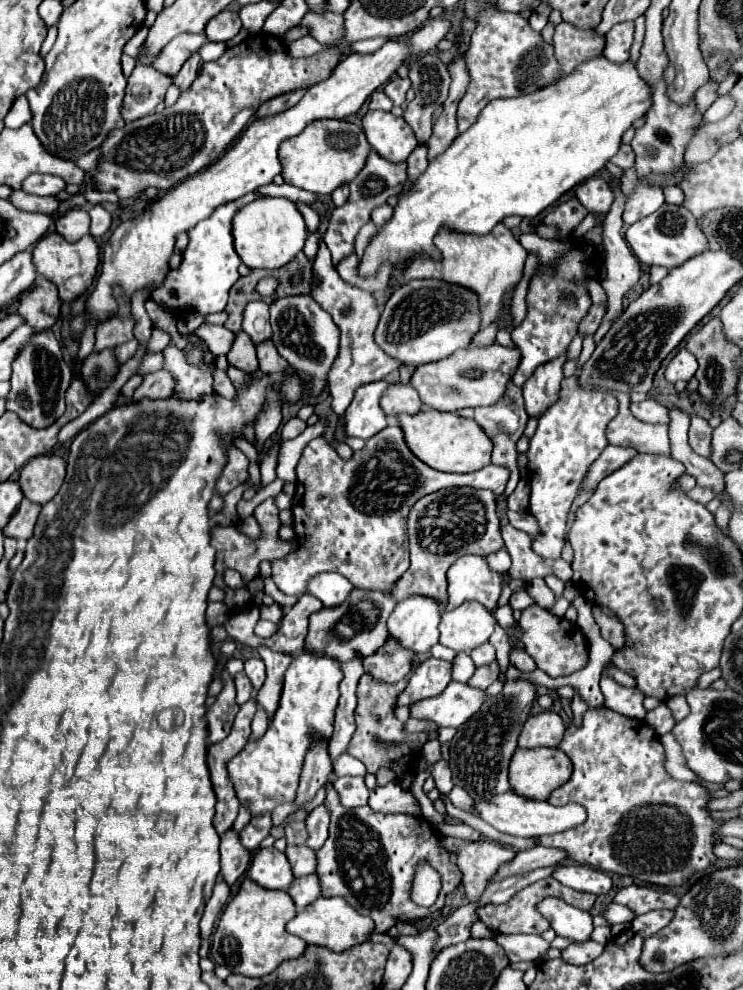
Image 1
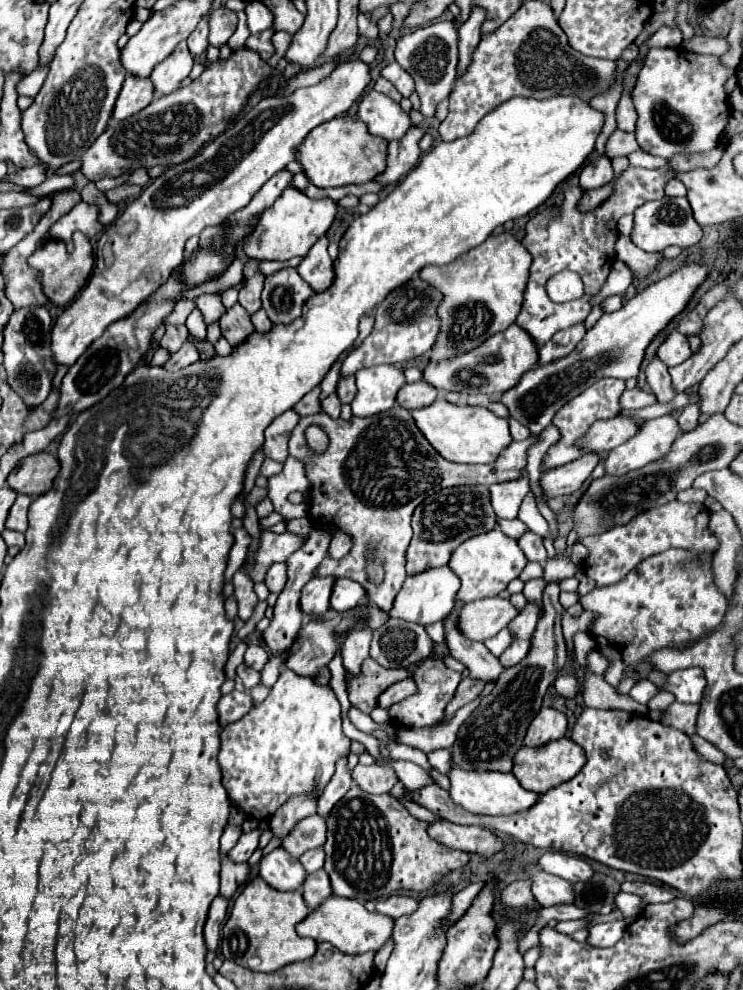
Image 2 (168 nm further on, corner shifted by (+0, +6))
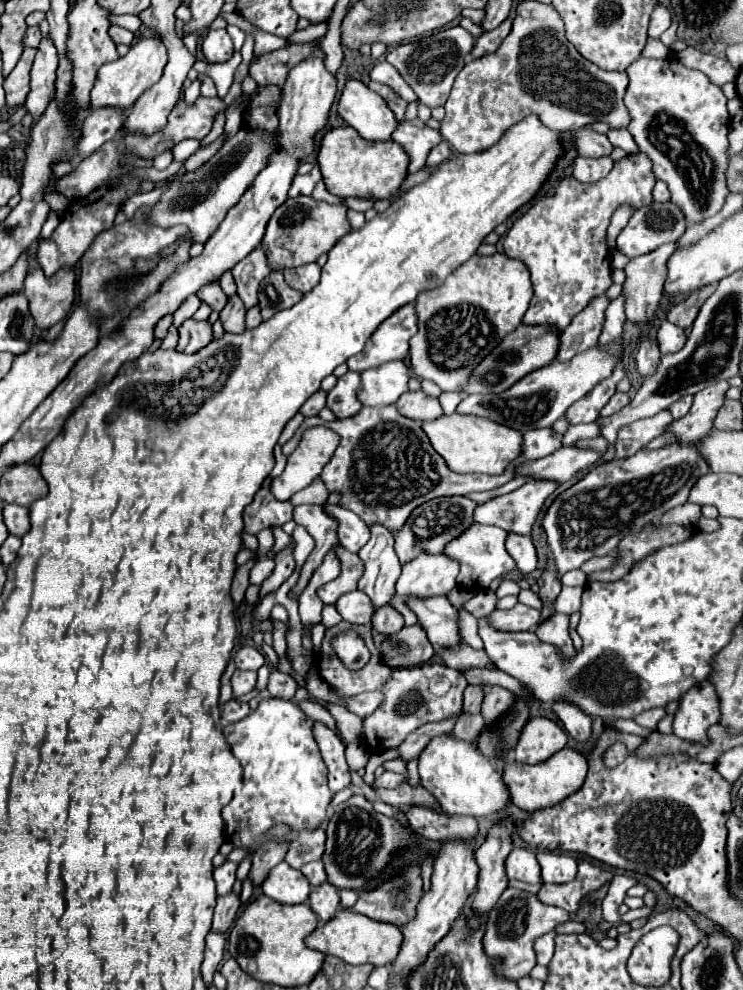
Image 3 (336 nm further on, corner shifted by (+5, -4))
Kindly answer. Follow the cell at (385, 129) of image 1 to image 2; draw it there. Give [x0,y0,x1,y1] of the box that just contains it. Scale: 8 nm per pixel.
[358,89,410,141]

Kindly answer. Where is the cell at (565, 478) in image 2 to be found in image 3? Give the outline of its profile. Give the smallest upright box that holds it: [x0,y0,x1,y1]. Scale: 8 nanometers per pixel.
[475,479,559,535]

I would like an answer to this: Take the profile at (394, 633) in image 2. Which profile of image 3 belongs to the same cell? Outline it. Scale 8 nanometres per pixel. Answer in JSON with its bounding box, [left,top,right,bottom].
[381,625,433,669]

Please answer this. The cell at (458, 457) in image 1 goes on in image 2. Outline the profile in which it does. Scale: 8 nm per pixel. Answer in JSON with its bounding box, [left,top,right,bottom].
[412,397,512,463]

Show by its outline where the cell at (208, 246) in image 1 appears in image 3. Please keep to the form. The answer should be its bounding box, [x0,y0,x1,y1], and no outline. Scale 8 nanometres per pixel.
[289,167,321,197]

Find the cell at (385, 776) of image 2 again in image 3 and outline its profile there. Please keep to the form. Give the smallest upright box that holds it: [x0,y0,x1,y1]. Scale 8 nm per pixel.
[371,771,405,793]

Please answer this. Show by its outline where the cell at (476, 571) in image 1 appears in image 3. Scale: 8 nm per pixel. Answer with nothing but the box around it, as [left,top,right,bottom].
[445,523,523,589]

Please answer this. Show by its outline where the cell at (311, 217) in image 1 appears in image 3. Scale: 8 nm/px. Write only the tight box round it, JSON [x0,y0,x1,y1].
[283,263,321,293]

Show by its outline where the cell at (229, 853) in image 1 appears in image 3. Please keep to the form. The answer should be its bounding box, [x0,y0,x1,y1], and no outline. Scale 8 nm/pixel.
[213,891,241,931]

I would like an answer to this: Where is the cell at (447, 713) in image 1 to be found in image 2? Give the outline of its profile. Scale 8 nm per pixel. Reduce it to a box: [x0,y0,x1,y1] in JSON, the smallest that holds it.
[388,657,462,727]

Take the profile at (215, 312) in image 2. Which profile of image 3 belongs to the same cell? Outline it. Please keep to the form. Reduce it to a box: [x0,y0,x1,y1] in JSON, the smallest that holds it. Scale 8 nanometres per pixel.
[197,283,227,311]

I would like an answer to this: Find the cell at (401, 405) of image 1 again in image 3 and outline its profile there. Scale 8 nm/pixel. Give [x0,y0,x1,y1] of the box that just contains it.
[397,391,443,421]

